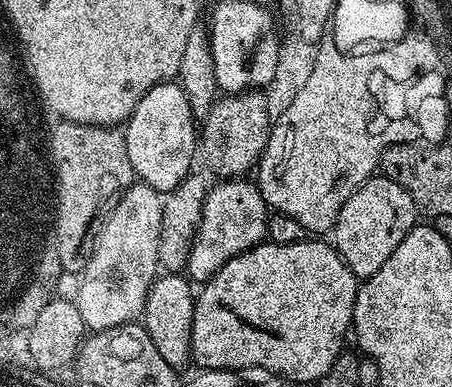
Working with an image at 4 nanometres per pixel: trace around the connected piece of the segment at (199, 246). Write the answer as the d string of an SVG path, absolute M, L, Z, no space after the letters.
M221 179L210 188L203 203L203 215L191 243L191 255L187 259L184 272L190 282L204 283L235 255L251 247L262 244L269 232L271 210L256 184L249 179Z

